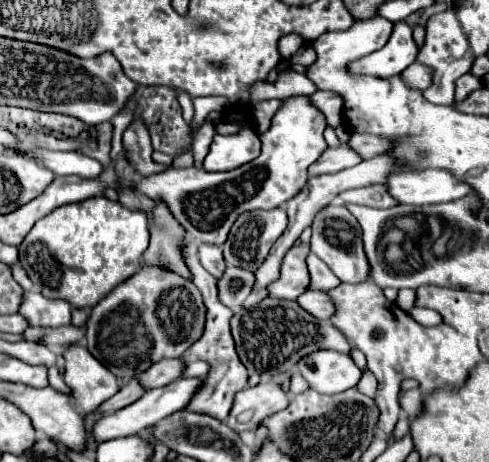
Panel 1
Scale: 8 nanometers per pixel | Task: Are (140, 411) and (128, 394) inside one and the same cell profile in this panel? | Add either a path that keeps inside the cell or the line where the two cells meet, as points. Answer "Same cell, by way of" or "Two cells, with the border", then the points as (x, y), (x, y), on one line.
Two cells, with the border (102, 417), (114, 414), (139, 401), (139, 398), (144, 396), (146, 390)

